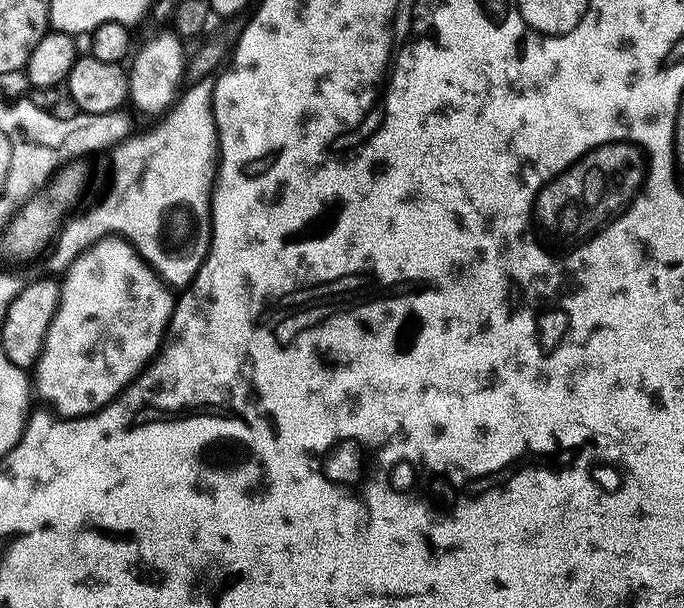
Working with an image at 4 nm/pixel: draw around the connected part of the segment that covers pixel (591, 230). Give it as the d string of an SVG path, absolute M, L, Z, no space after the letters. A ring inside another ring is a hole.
M604 136L604 140L596 140L596 144L588 144L584 152L576 152L564 168L556 168L536 192L532 192L532 204L528 204L528 220L524 220L524 236L532 240L532 248L540 248L548 260L568 260L568 256L576 256L580 248L588 248L592 240L600 240L608 228L616 228L632 208L636 208L636 200L648 192L648 180L652 180L652 164L656 164L656 156L652 156L652 148L644 144L644 140L636 140L636 136Z

